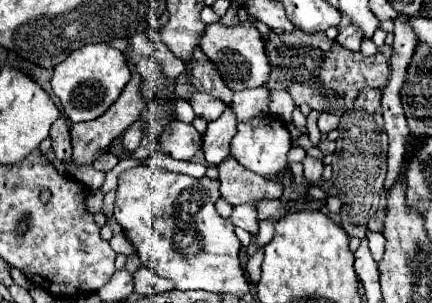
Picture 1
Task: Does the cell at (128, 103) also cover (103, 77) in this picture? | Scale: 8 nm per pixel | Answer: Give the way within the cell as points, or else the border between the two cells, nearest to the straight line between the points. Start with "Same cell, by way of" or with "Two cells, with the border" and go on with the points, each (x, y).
Two cells, with the border (71, 124), (96, 120), (107, 112), (120, 98), (124, 87), (131, 79), (132, 71)

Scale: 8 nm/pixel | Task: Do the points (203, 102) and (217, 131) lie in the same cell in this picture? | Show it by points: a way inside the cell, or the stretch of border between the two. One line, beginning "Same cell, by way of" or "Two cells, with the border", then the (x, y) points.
Two cells, with the border (208, 122), (216, 121), (216, 119), (219, 119), (222, 116), (222, 113), (224, 113), (224, 111), (228, 107)

